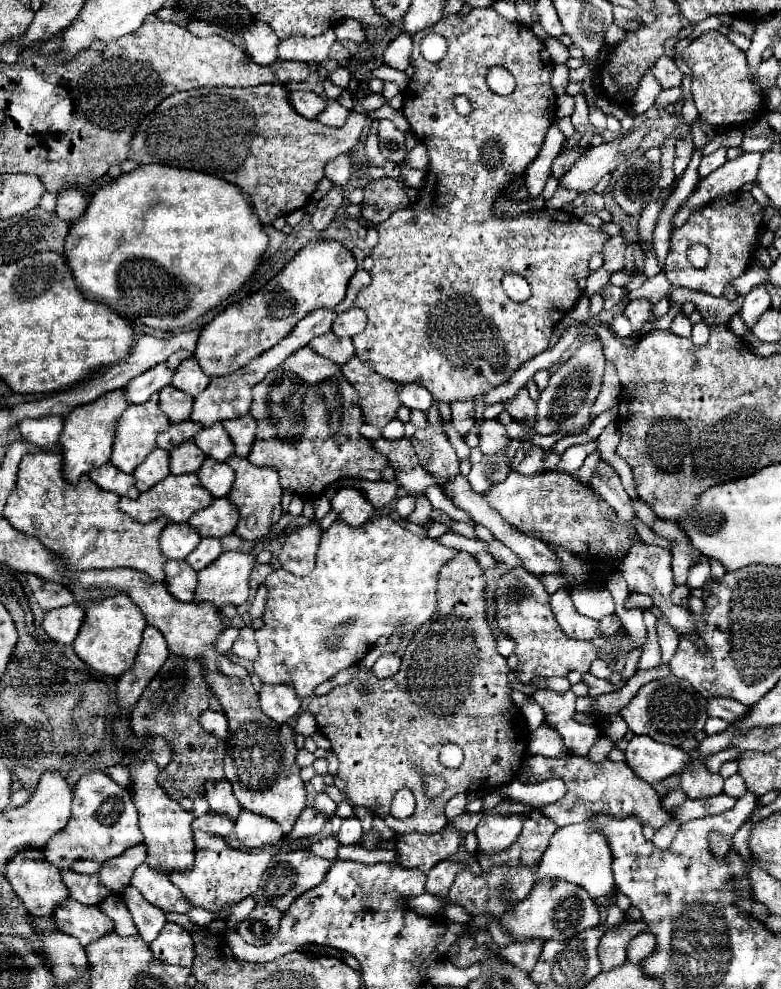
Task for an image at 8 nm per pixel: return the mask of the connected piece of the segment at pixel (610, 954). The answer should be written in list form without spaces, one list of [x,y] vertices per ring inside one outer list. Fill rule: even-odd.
[[[624,921],[604,933],[598,943],[598,957],[602,963],[602,971],[610,971],[626,963],[626,945],[630,939],[642,931],[646,931],[644,921]]]

